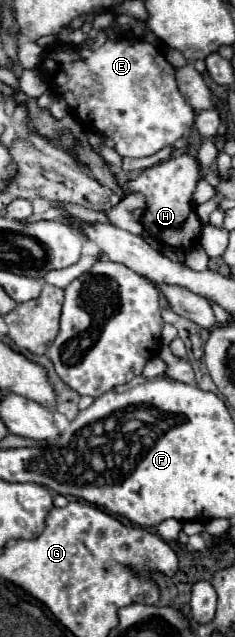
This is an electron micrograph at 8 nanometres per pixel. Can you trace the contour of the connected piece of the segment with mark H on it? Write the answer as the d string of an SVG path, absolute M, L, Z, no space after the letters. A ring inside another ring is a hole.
M178 154L166 162L142 170L134 180L124 182L122 190L124 194L142 194L146 198L142 226L150 236L154 236L164 246L186 252L198 246L198 238L202 234L202 222L196 214L196 206L192 200L200 178L202 174L198 160L190 154Z

